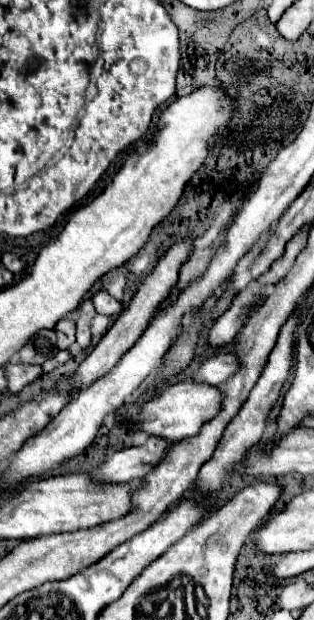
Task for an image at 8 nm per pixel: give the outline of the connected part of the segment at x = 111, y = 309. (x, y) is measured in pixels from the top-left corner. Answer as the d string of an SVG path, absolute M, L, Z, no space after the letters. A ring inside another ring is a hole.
M98 291L92 297L92 303L96 307L96 313L102 313L102 315L118 315L122 311L122 303L110 297L106 291Z

